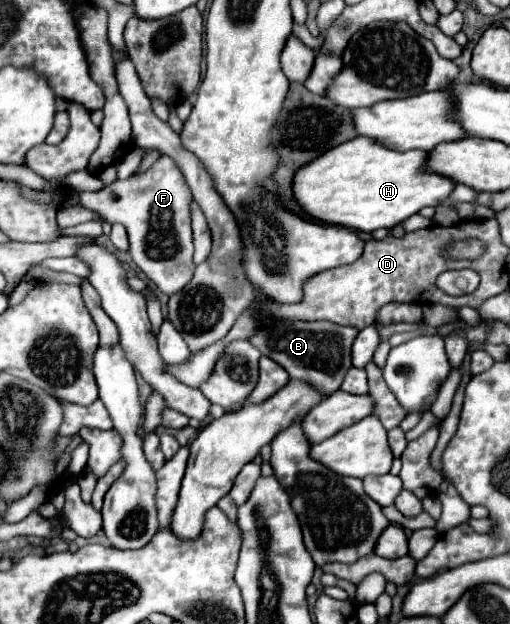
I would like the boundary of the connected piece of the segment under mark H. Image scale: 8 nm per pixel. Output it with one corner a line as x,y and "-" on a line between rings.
358,136
352,142
344,142
344,146
336,146
336,150
328,150
328,154
320,154
316,162
300,166
300,170
296,170
296,176
292,178
292,194
304,214
322,224
344,226
358,232
374,232
378,228
392,230
408,216
420,212
424,206
442,204
456,186
456,182
452,182
450,178
444,178
434,172
424,172
422,166
426,162
426,156
428,154
424,150
388,150
380,144
374,144
370,138

